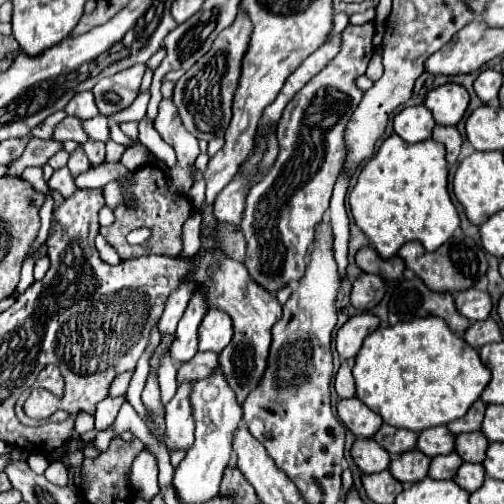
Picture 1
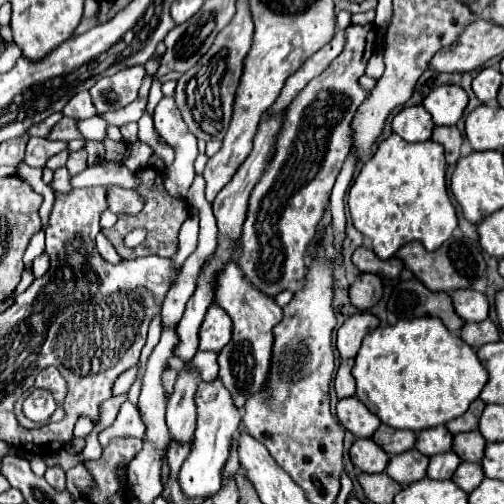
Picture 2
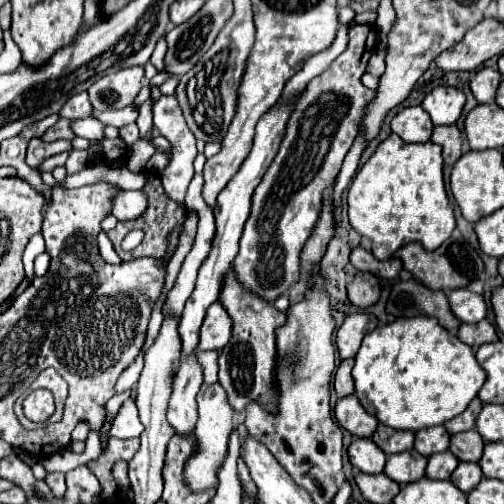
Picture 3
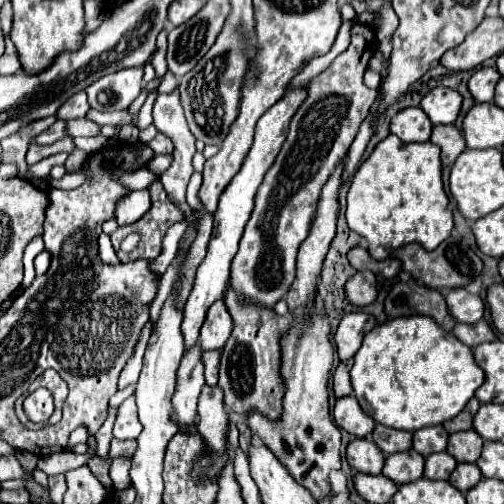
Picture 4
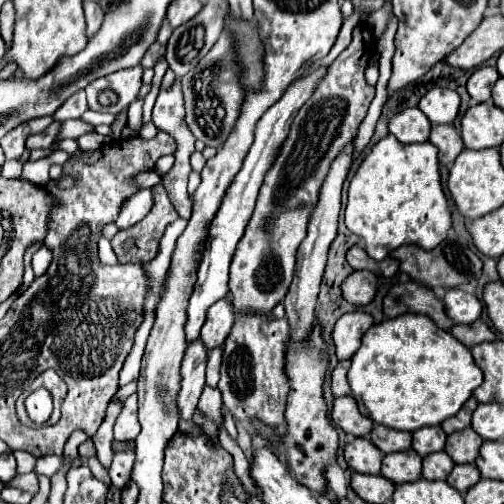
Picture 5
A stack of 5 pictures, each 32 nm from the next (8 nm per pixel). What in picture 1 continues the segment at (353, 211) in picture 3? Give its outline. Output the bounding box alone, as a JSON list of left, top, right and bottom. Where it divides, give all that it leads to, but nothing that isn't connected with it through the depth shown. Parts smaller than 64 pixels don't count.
[348,134,460,258]

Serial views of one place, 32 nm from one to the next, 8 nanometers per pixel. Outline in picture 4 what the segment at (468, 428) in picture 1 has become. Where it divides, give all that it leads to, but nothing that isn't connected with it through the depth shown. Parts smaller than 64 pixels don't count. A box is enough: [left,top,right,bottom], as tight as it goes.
[442,398,480,434]

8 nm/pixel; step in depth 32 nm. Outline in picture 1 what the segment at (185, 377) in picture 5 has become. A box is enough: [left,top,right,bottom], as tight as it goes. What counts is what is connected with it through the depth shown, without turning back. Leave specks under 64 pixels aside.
[166,380,194,450]

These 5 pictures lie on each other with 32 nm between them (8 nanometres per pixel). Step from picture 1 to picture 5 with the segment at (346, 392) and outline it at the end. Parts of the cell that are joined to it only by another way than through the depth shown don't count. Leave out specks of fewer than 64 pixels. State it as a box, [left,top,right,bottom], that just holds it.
[332,360,350,396]

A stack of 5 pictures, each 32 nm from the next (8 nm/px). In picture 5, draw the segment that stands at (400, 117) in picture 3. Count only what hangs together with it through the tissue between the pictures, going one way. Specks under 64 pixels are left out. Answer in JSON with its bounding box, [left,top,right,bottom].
[388,108,430,144]

